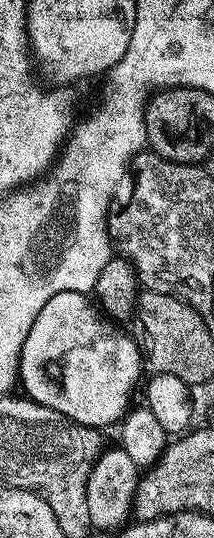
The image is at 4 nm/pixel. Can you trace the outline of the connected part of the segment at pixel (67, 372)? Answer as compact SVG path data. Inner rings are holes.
M65 290L56 296L52 296L52 300L48 300L48 304L44 304L44 308L40 308L40 312L36 316L36 320L32 324L32 328L24 340L22 358L18 361L18 376L20 379L20 386L26 389L23 390L25 397L30 398L36 404L47 406L56 412L60 412L65 418L70 418L80 426L85 426L87 428L95 428L94 426L110 426L114 421L115 425L115 423L127 413L128 407L131 405L130 393L133 392L134 385L138 382L138 377L144 374L144 354L140 349L139 343L137 346L124 331L117 330L113 325L117 326L85 293L83 293L83 291Z

